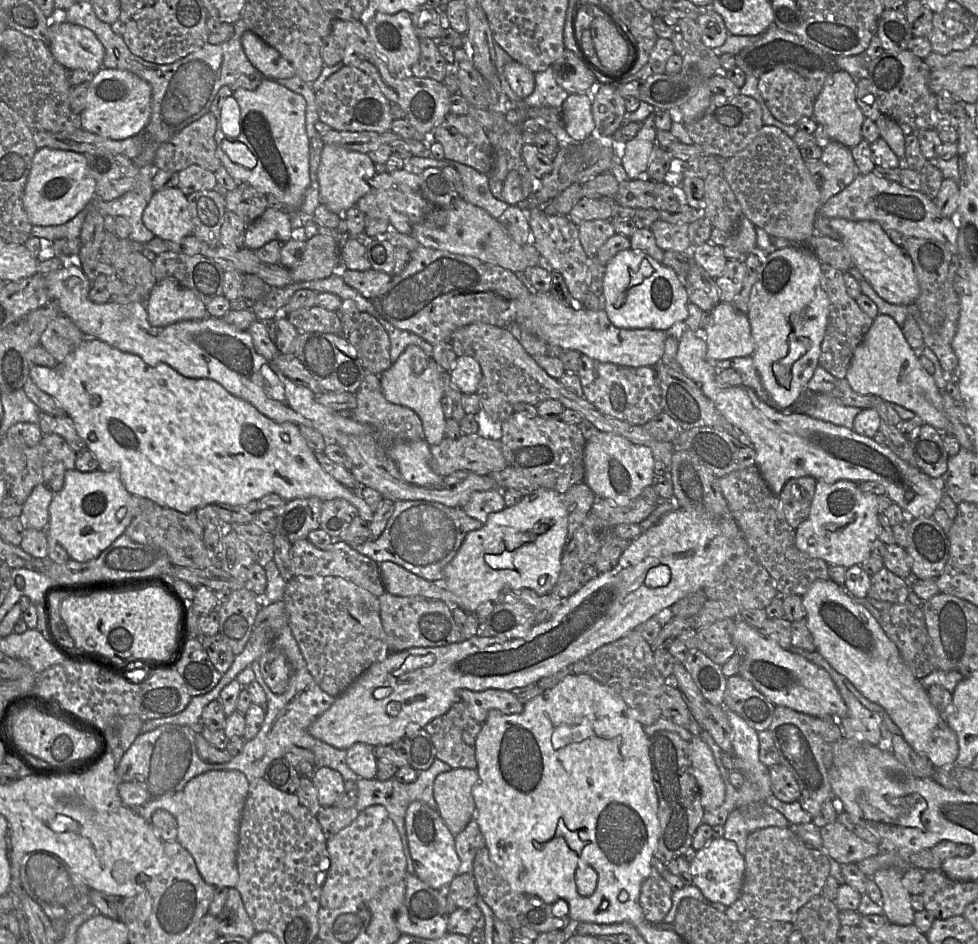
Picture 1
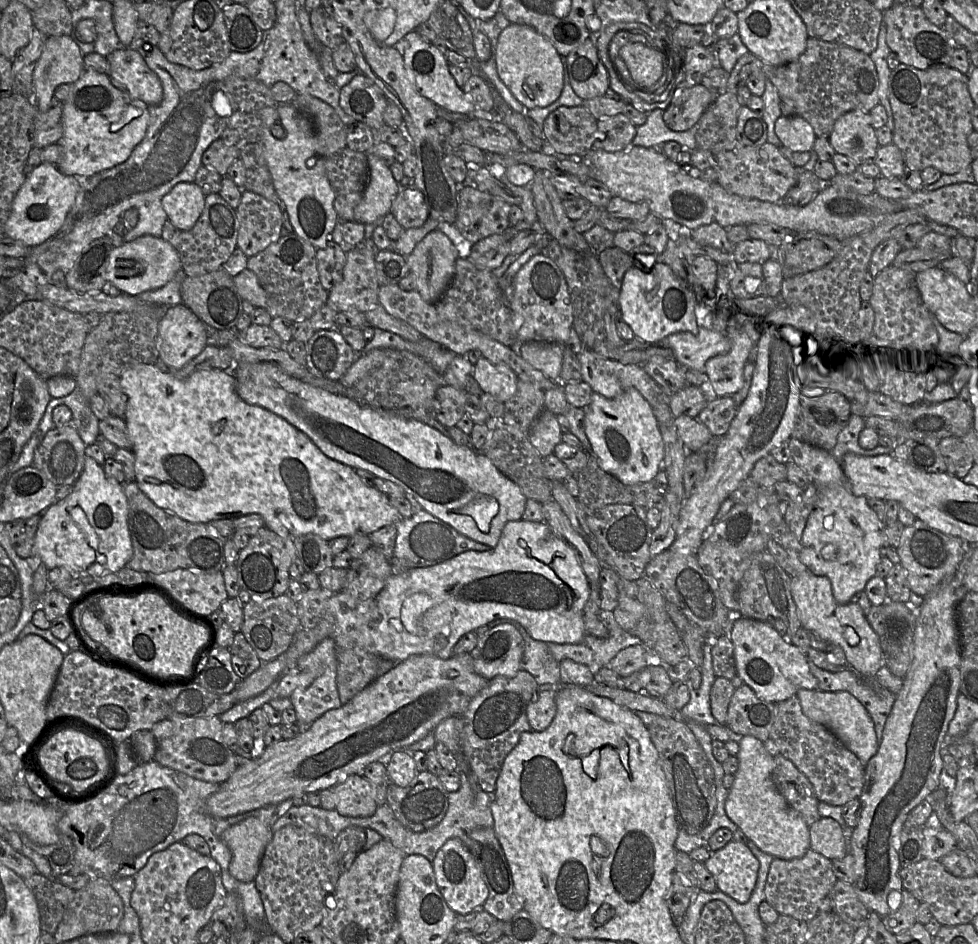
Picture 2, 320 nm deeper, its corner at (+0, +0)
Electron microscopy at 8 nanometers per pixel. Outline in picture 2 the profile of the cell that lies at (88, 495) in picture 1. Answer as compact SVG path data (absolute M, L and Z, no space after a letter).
M85 455L83 471L72 492L42 514L32 556L48 570L65 567L74 575L99 577L125 567L133 556L133 547L123 484L106 475L102 465Z

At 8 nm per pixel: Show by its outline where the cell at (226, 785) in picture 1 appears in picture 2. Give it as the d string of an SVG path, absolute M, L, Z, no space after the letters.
M249 817L226 829L221 838L231 852L229 873L238 881L254 881L272 830L261 820Z

